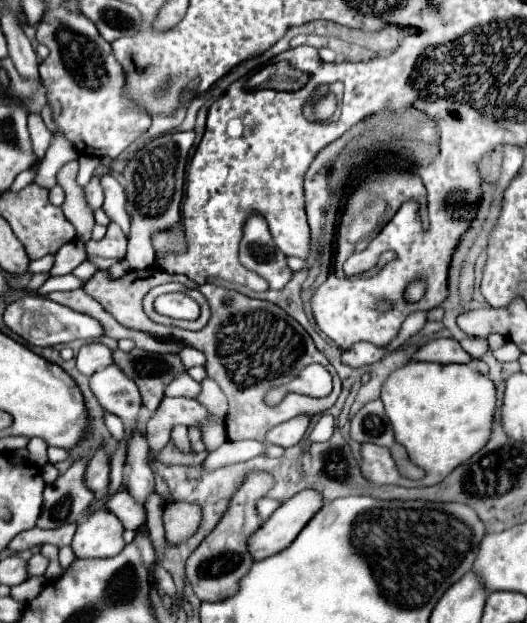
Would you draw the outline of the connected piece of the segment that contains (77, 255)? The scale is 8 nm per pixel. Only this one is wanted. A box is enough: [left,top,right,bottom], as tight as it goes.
[50,240,86,276]

